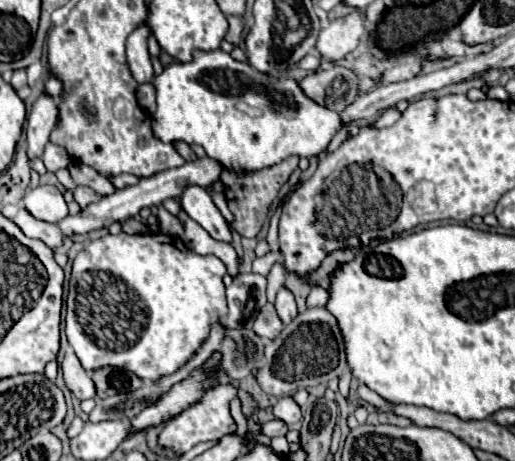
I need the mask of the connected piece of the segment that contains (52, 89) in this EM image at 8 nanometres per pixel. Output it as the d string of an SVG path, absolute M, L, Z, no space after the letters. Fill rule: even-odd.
M49 76L45 80L45 94L49 94L53 100L59 100L59 96L61 96L61 82L55 76Z

